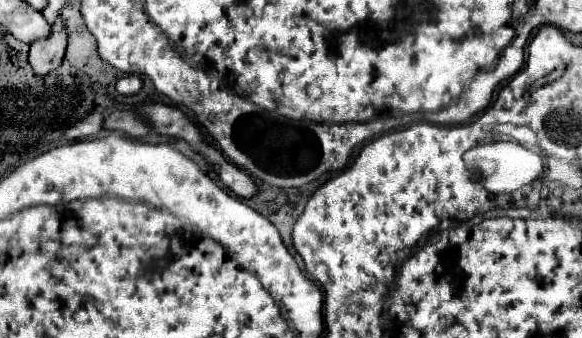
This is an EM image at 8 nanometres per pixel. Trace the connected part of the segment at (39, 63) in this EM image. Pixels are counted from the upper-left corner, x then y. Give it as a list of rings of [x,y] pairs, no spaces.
[[[58,19],[52,25],[50,35],[46,39],[36,39],[30,43],[30,65],[36,71],[36,75],[46,75],[62,63],[66,43],[68,43],[68,37],[66,37],[62,19]]]

